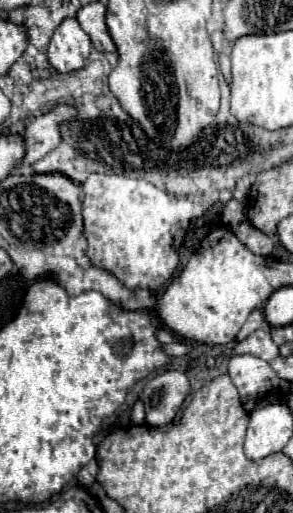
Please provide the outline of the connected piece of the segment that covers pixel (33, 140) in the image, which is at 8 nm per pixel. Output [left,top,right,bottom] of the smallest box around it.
[19,104,77,166]

